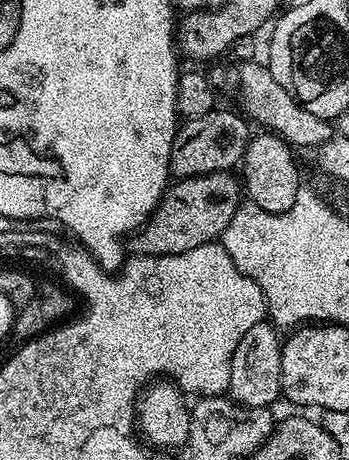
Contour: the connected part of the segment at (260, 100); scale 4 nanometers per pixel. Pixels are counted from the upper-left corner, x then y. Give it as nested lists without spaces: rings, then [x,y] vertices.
[[[253,59],[240,63],[238,67],[237,88],[239,84],[240,104],[238,107],[242,109],[250,121],[256,120],[257,123],[263,124],[259,126],[276,133],[296,149],[318,149],[319,145],[324,144],[332,136],[332,121],[317,118],[317,114],[312,114],[311,111],[305,110],[305,106],[298,104],[289,94],[289,90],[285,90],[285,86],[281,86],[281,82],[277,82],[277,78],[273,78],[266,63]]]

